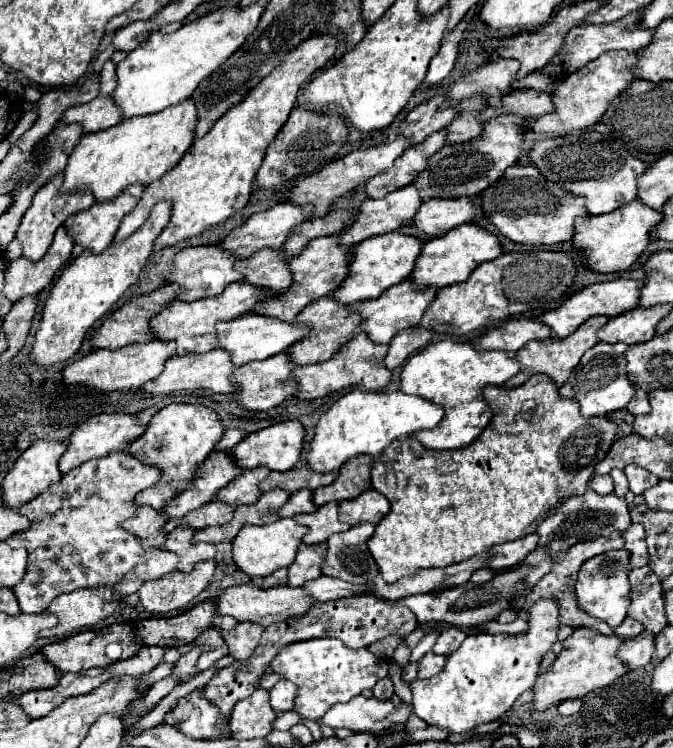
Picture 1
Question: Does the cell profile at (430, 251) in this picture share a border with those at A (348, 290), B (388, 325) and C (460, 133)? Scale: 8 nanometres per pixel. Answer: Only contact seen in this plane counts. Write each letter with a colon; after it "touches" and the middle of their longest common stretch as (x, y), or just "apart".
A: touches (416, 261)
B: touches (422, 285)
C: apart

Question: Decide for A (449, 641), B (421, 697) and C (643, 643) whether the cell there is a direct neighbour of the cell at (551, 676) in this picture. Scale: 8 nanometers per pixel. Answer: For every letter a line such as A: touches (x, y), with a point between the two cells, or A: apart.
A: apart
B: touches (535, 680)
C: touches (620, 658)

